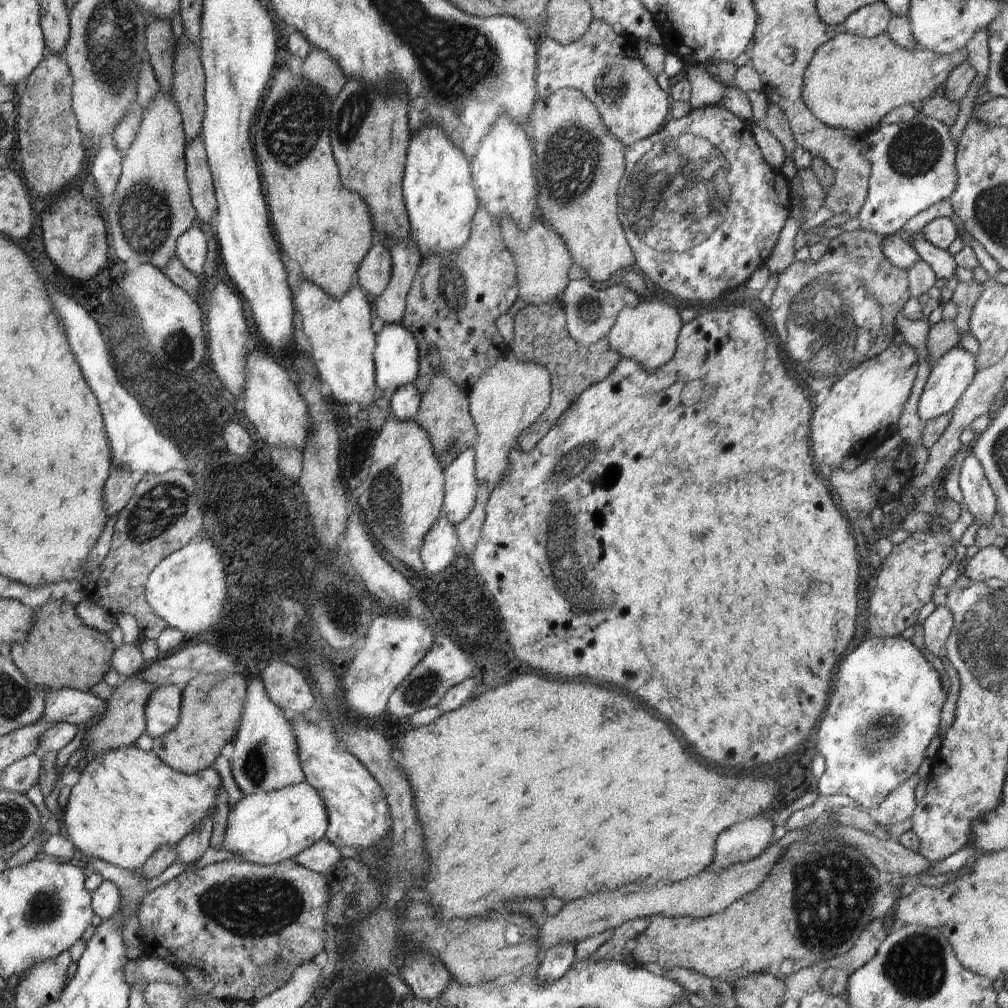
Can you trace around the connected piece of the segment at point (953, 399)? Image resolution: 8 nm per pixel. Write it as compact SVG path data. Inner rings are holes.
M952 348L950 352L944 354L938 360L938 364L934 368L931 368L931 372L919 398L917 406L918 416L925 422L928 422L928 420L950 413L958 404L960 396L972 384L972 379L976 373L975 357L963 348Z

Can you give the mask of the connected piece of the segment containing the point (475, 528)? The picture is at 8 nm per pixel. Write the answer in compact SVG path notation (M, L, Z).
M486 484L478 485L478 494L474 510L468 514L468 518L464 522L460 522L455 530L459 540L459 550L464 556L470 560L474 554L474 548L480 540L482 526L484 526L484 518L486 518L486 503L490 498L491 487Z

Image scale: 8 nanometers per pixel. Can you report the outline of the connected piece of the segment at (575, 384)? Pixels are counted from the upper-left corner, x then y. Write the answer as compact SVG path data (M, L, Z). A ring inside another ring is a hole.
M560 302L543 304L542 306L526 306L516 313L514 318L514 358L520 362L534 362L544 366L551 380L550 406L544 410L541 418L528 426L518 436L518 448L525 453L531 453L544 435L559 421L570 405L590 386L602 382L620 362L620 354L616 354L608 346L608 337L602 338L596 344L582 346L570 338L567 329L567 318Z

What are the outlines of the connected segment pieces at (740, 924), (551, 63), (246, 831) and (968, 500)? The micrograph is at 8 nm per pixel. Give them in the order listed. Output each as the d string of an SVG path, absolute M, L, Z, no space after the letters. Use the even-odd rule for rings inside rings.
M822 840L818 844L794 842L784 850L754 892L738 898L724 910L702 918L653 916L646 930L637 937L632 957L642 967L655 963L664 971L683 968L728 983L758 973L770 973L783 980L803 968L846 954L872 922L874 896L880 892L880 885L879 871L856 848L836 840Z
M593 20L584 36L572 44L562 46L560 42L556 42L552 38L542 37L540 39L537 47L536 64L538 98L548 98L561 88L573 88L584 94L598 108L610 134L614 134L616 140L624 148L656 134L658 128L666 123L668 112L671 111L670 94L662 90L656 78L650 74L650 70L644 68L644 64L637 57L636 38L627 34L622 37L616 35L612 28L608 24L604 24L602 20Z
M306 781L272 792L246 795L229 811L220 849L262 866L294 858L325 838L329 826L322 798Z
M970 454L963 460L959 488L962 492L962 502L966 510L974 516L973 520L982 522L982 526L990 526L994 514L997 513L995 494L990 488L982 464L974 454Z

